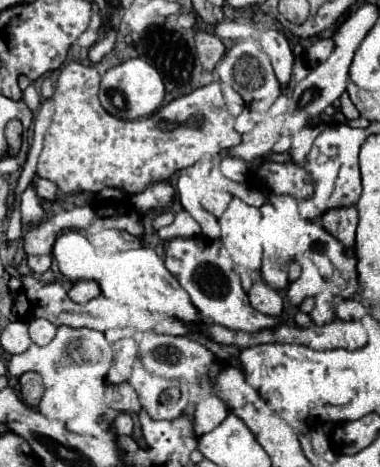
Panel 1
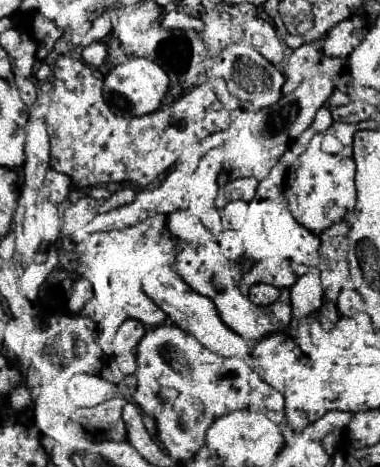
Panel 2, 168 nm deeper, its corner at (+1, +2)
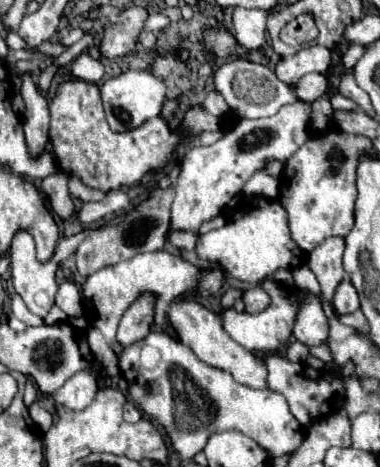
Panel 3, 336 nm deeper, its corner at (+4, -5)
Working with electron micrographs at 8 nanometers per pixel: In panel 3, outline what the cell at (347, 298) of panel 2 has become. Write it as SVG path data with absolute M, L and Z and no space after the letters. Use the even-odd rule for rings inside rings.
M344 280L344 282L336 288L334 308L336 308L336 314L338 314L338 316L342 316L342 314L350 314L350 312L356 312L356 310L360 308L358 292L356 292L356 288L352 286L350 280Z

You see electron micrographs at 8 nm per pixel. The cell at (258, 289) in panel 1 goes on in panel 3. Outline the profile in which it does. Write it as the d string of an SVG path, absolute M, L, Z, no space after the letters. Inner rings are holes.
M254 286L244 292L244 304L246 304L246 312L262 312L270 304L270 296L266 294L264 288Z

